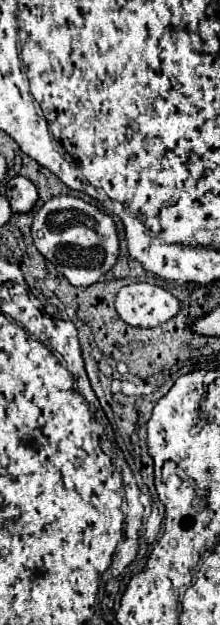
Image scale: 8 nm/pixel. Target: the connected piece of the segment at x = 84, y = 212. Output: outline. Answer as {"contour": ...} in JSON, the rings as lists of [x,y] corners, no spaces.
{"contour":[[[55,196],[47,200],[33,216],[31,234],[37,250],[73,286],[95,284],[105,272],[111,270],[119,254],[119,238],[113,218],[75,196]]]}

